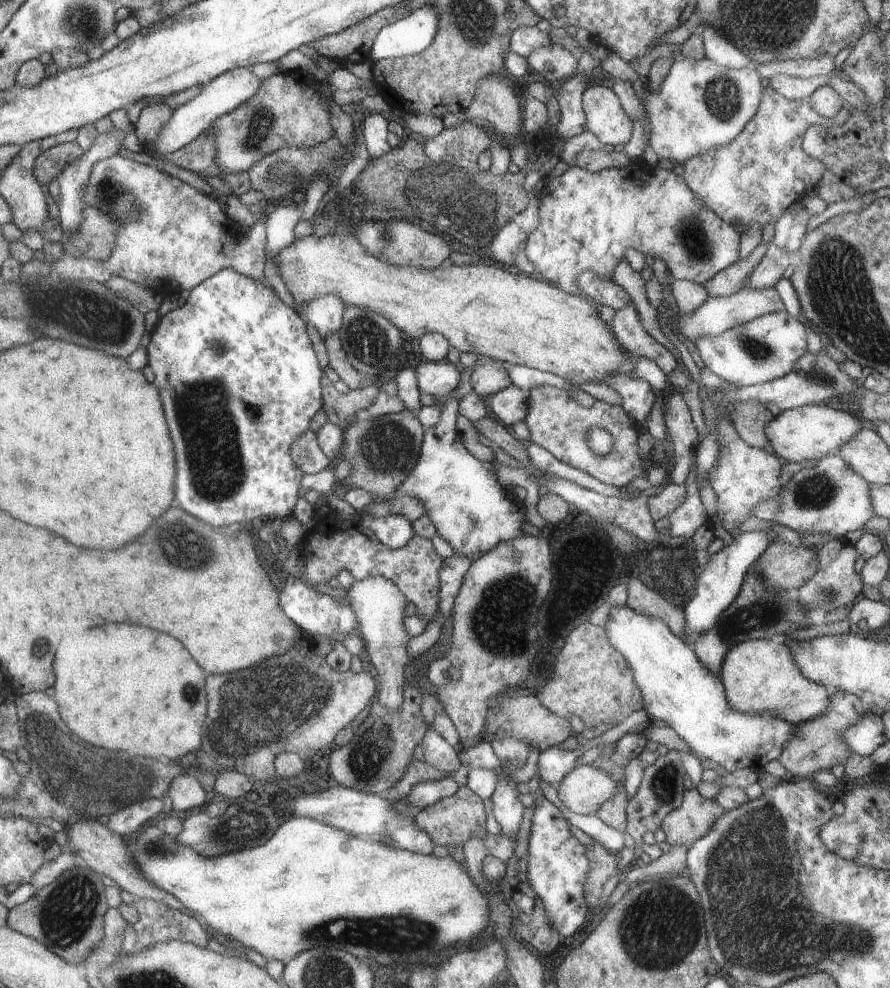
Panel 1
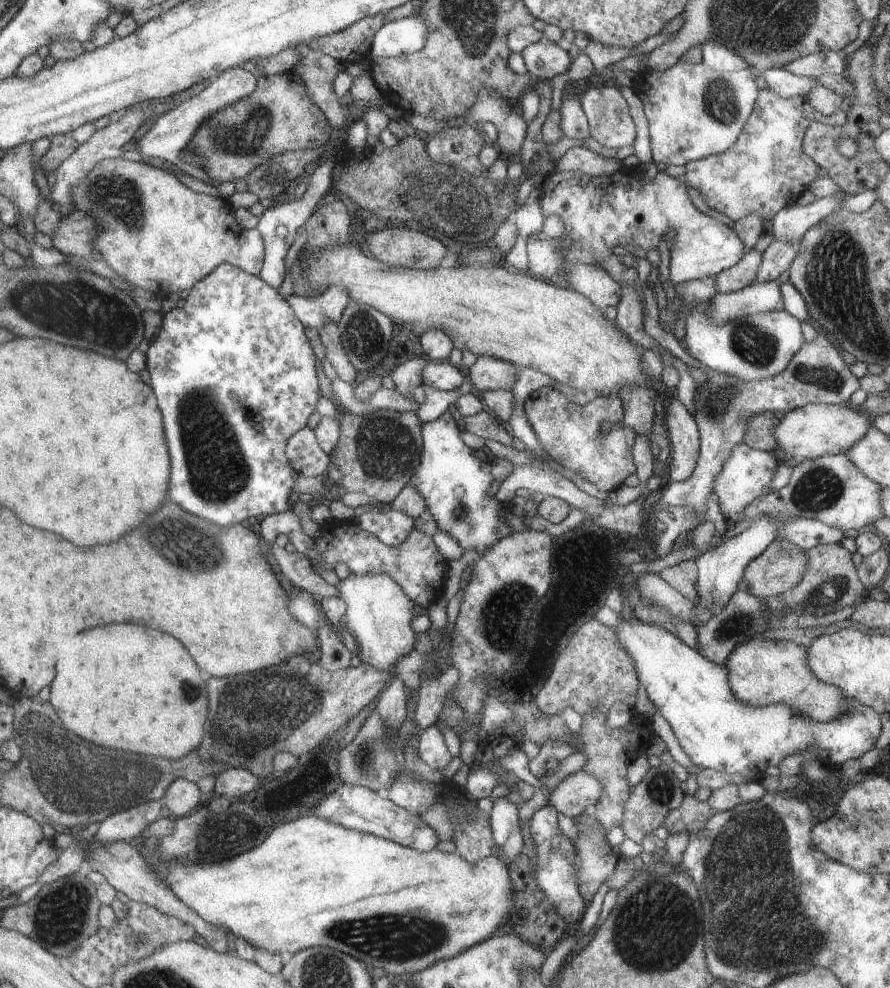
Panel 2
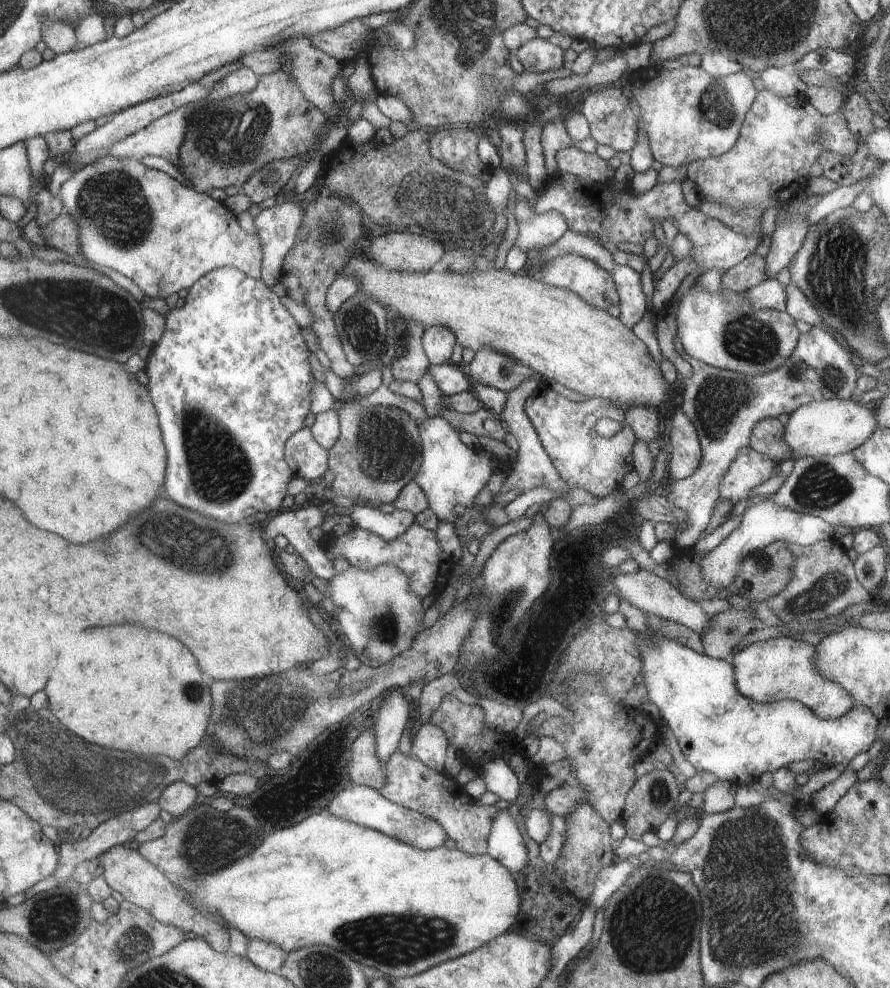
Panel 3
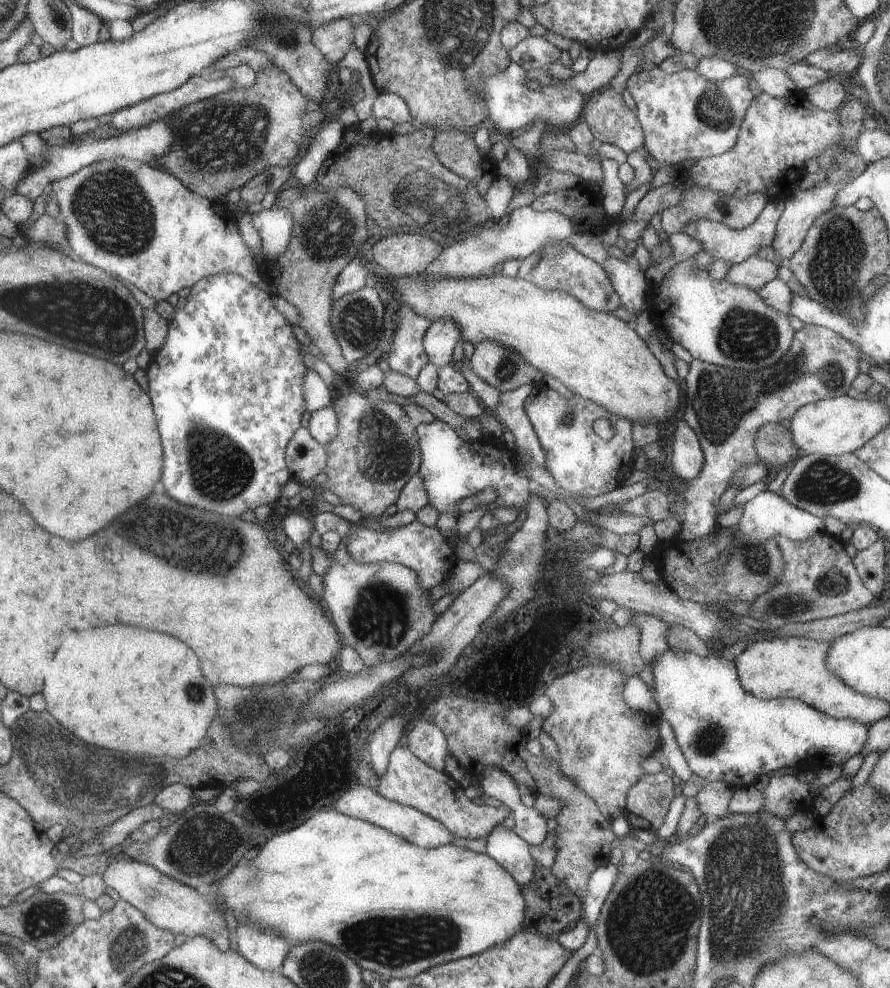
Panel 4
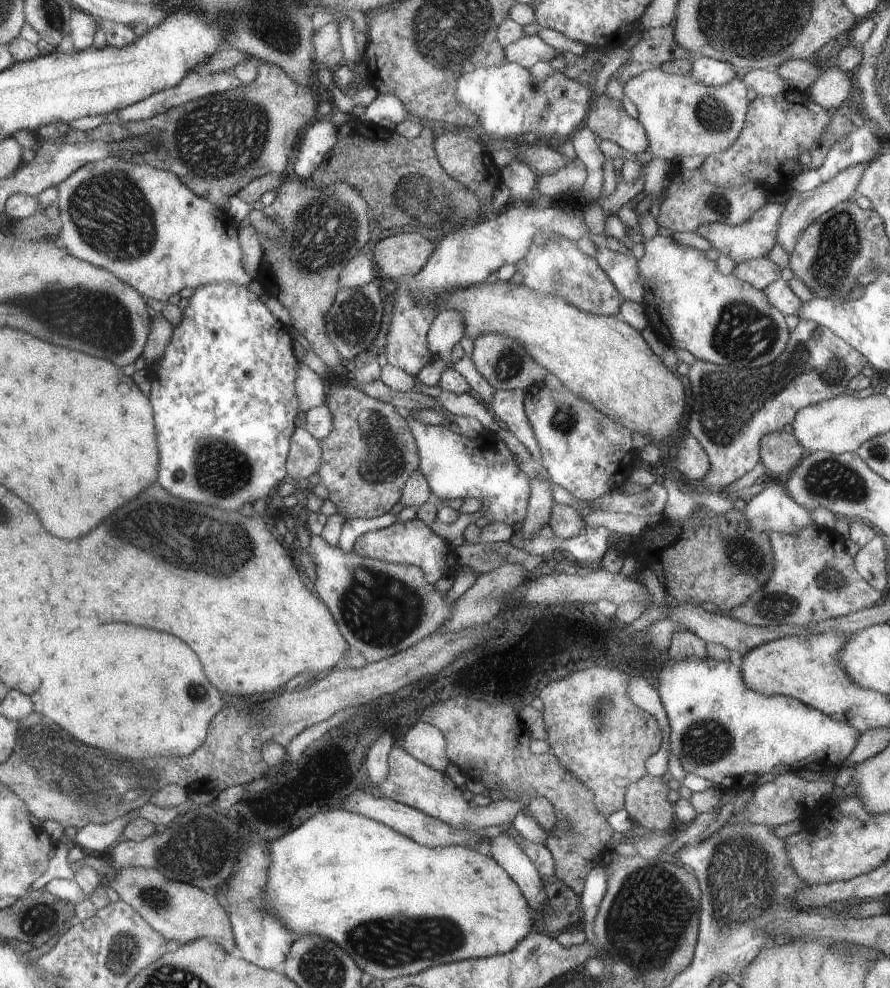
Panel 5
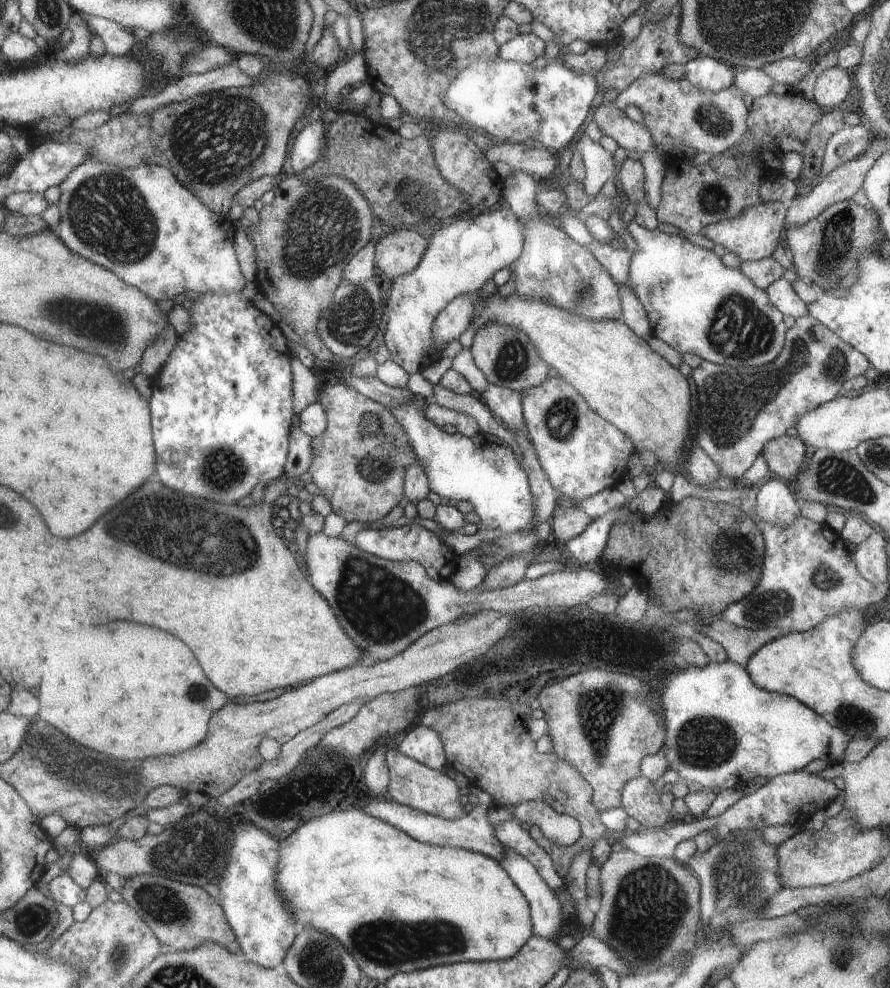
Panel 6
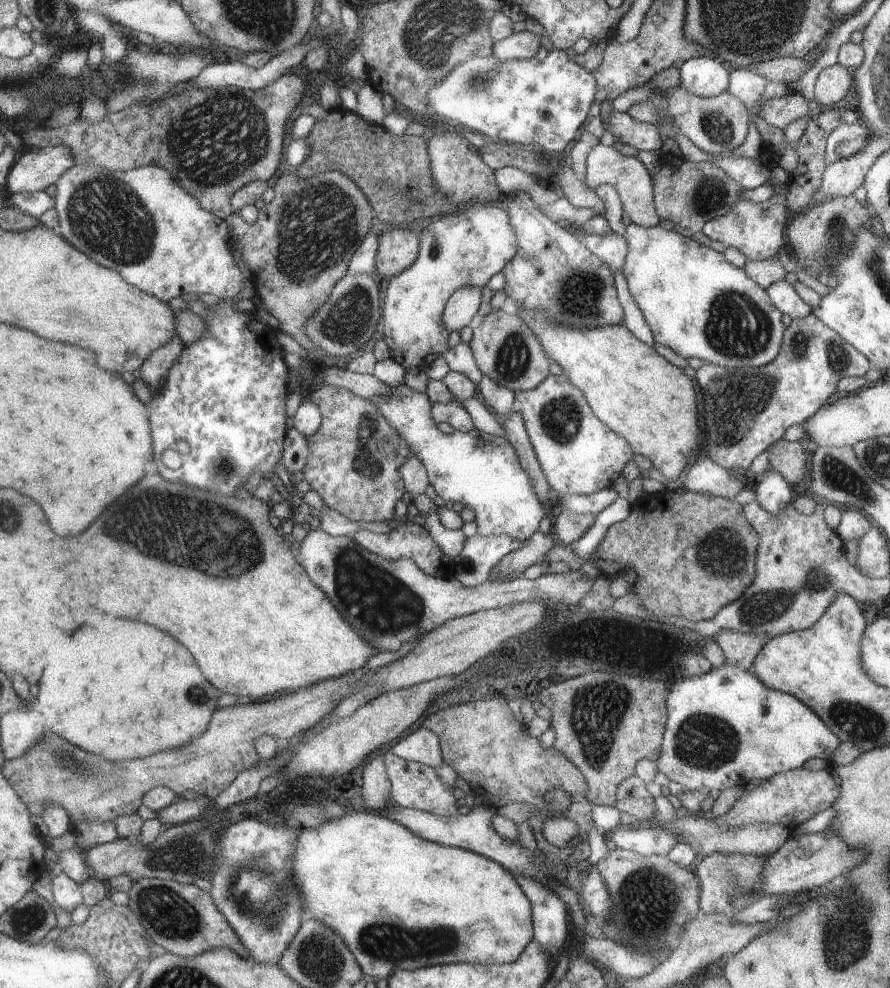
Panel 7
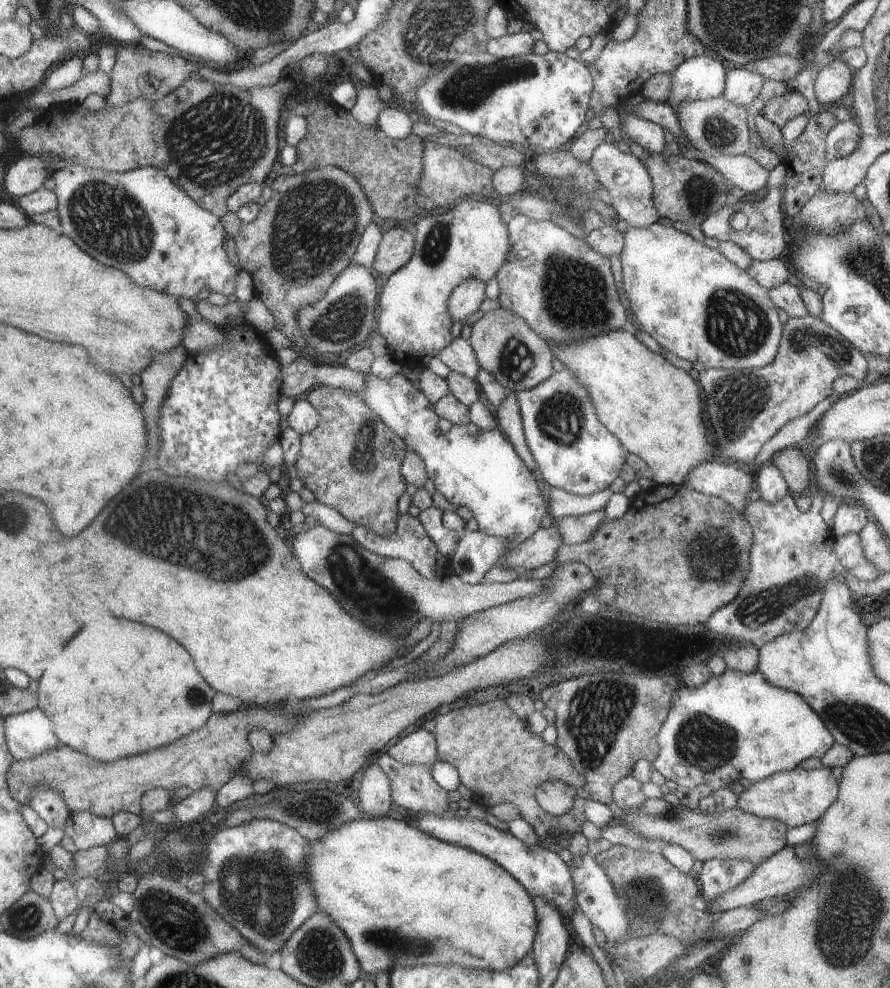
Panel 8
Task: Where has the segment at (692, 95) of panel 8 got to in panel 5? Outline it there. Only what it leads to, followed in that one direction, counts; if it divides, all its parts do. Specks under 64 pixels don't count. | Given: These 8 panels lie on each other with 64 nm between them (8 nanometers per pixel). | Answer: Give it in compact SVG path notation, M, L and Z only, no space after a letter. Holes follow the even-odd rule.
M694 57L691 62L691 76L708 87L718 87L732 83L737 71L732 64L709 57Z

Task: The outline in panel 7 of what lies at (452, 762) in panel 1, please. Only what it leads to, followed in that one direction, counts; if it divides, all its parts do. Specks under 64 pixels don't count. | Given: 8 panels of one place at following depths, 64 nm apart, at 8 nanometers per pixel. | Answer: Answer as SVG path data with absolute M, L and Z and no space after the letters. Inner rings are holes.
M424 727L404 736L398 744L392 746L390 752L394 752L402 760L425 764L435 769L444 764L439 736L435 731Z

